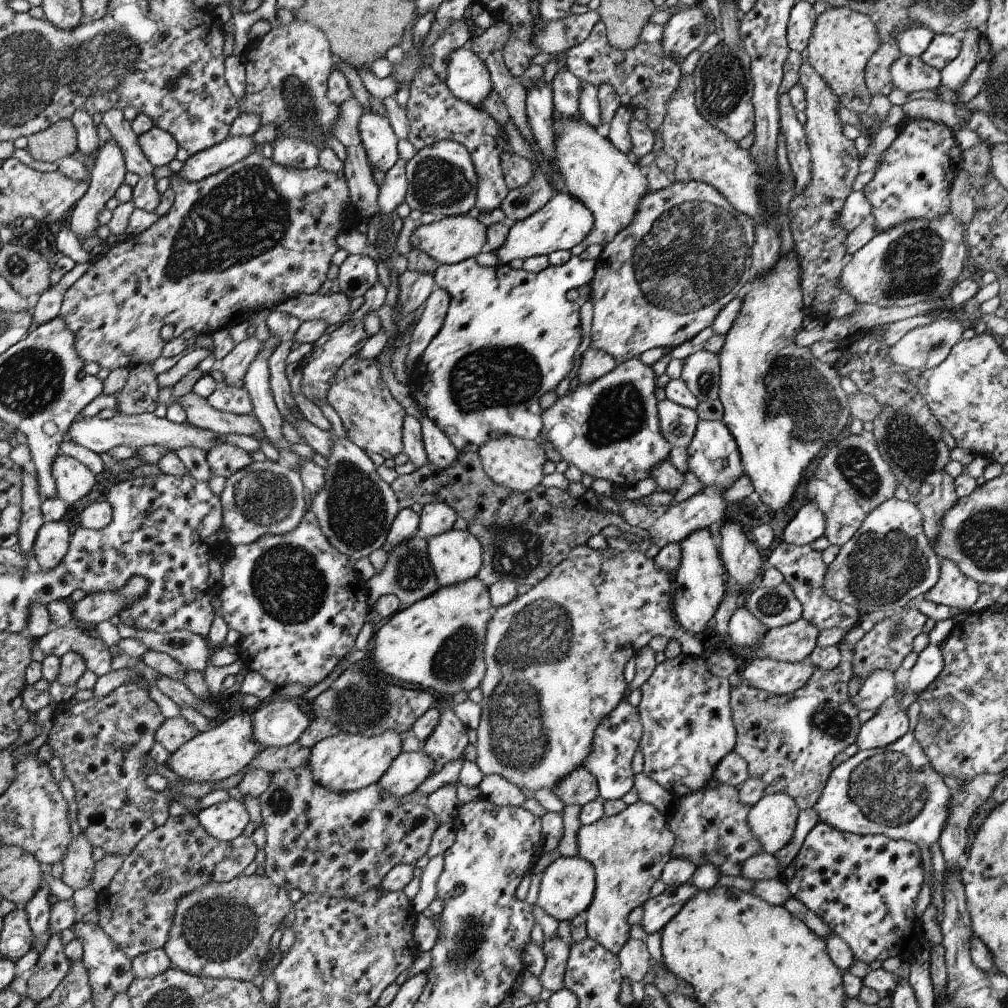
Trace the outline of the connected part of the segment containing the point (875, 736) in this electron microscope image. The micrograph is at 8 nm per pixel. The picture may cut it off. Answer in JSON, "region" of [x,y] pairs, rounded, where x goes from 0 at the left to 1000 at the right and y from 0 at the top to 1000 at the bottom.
{"region":[[[890,696],[887,700],[872,700],[869,707],[854,719],[850,735],[852,744],[870,743],[895,732],[903,720],[899,705]]]}

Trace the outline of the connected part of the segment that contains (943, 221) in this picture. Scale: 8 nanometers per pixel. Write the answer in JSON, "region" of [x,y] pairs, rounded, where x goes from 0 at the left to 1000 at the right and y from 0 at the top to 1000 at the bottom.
{"region":[[[941,209],[934,217],[927,217],[922,219],[921,217],[907,217],[901,220],[892,222],[890,225],[882,226],[881,229],[876,231],[871,230],[861,242],[858,242],[853,248],[850,248],[845,254],[841,255],[835,270],[833,271],[834,287],[839,290],[841,294],[847,296],[847,298],[853,303],[855,301],[861,301],[879,307],[885,305],[902,305],[914,300],[928,300],[931,296],[937,296],[940,293],[941,288],[948,282],[946,278],[952,274],[956,262],[961,260],[961,246],[957,239],[958,225],[947,219],[946,213]]]}

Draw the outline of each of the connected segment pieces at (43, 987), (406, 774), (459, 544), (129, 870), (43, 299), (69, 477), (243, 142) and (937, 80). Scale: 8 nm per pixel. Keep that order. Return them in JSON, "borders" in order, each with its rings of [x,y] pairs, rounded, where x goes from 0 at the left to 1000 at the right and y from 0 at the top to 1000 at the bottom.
{"borders":[[[[60,926],[52,928],[39,946],[38,954],[31,960],[32,968],[27,972],[26,990],[36,996],[47,991],[58,976],[63,974],[68,959],[64,938],[60,935]]],[[[418,744],[408,747],[397,747],[385,761],[385,764],[379,769],[375,778],[389,790],[398,793],[403,788],[410,789],[414,780],[420,777],[427,769],[430,768],[431,755]]],[[[449,524],[425,535],[424,546],[437,582],[472,572],[479,557],[477,538]]],[[[185,807],[178,811],[169,809],[161,821],[154,821],[149,829],[144,829],[129,847],[122,853],[119,863],[108,877],[107,897],[111,899],[112,907],[99,907],[97,917],[113,929],[113,935],[131,953],[137,947],[153,941],[161,941],[168,933],[168,925],[172,919],[172,911],[176,905],[176,897],[184,887],[197,882],[200,878],[209,875],[223,876],[242,865],[242,861],[252,853],[255,837],[248,831],[238,828],[226,834],[214,833],[208,829],[197,816],[193,807]]],[[[91,259],[83,262],[74,262],[73,266],[63,272],[58,281],[50,283],[40,293],[36,304],[31,309],[33,319],[40,322],[49,320],[50,317],[61,312],[64,290],[84,272],[90,261]]],[[[59,450],[52,461],[57,492],[67,502],[89,490],[95,480],[93,469],[75,454]]],[[[226,136],[211,146],[188,154],[175,173],[187,181],[202,179],[244,157],[252,147],[250,136]]],[[[894,55],[883,66],[887,87],[899,92],[928,89],[934,85],[934,70],[921,65],[913,57]]]]}

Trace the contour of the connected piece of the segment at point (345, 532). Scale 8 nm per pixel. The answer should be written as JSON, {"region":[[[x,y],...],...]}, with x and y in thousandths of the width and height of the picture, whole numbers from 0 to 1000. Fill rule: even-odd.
{"region":[[[334,434],[330,440],[330,447],[323,455],[325,464],[321,465],[322,479],[319,486],[310,492],[308,505],[313,510],[317,524],[323,531],[325,538],[333,546],[345,552],[349,558],[353,558],[358,554],[366,553],[369,548],[380,542],[388,520],[396,509],[398,502],[388,481],[384,480],[375,471],[368,452],[346,436]]]}

